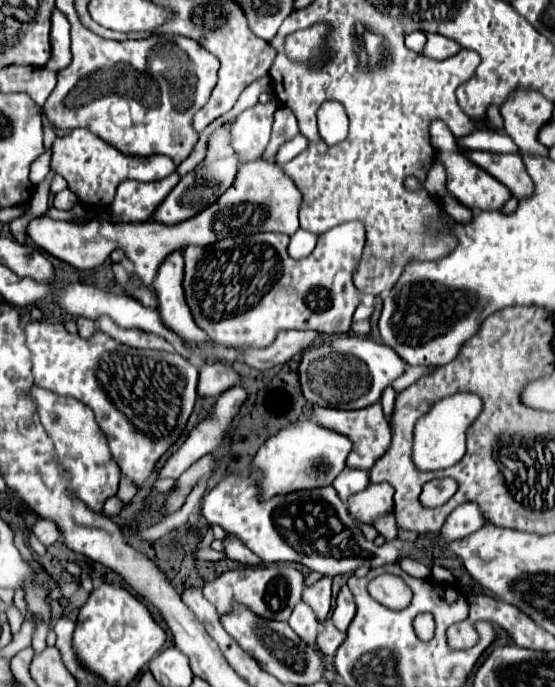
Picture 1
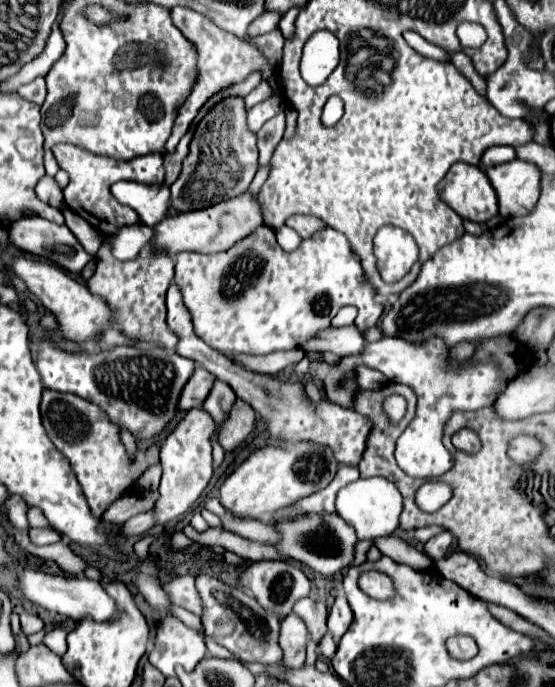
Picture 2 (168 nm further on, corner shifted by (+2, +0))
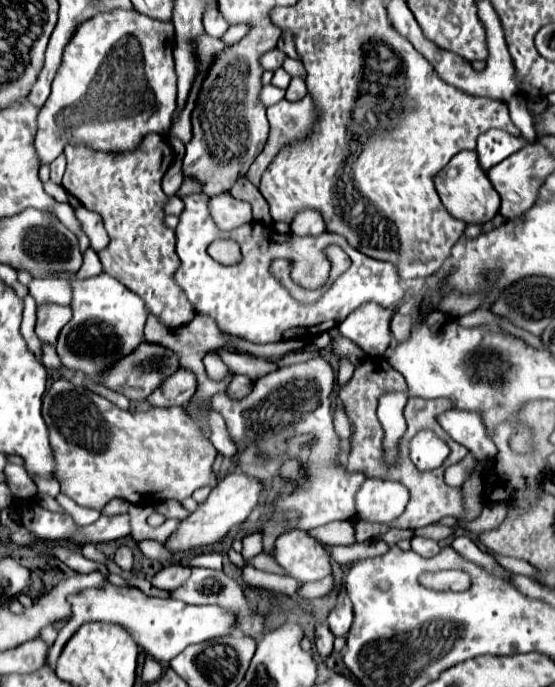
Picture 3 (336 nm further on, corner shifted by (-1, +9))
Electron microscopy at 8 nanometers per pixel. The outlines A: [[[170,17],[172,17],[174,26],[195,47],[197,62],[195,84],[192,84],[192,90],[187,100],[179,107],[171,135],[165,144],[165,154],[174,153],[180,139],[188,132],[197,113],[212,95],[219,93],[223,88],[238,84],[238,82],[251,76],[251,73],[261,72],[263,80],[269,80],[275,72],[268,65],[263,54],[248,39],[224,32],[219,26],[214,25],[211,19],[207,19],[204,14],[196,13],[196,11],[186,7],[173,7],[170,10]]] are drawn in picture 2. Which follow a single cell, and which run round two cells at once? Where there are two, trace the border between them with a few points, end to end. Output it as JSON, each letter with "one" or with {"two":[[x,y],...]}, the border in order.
{"A":"one"}

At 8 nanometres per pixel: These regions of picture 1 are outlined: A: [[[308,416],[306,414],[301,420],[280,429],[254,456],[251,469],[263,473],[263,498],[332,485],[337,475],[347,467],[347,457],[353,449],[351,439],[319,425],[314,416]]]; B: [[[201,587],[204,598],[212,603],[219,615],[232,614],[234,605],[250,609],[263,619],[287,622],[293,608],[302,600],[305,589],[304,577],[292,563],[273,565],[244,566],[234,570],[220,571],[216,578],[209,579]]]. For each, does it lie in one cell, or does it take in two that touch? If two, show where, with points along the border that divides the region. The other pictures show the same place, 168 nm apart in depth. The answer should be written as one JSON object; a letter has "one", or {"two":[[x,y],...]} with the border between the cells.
{"A":"one","B":"one"}

